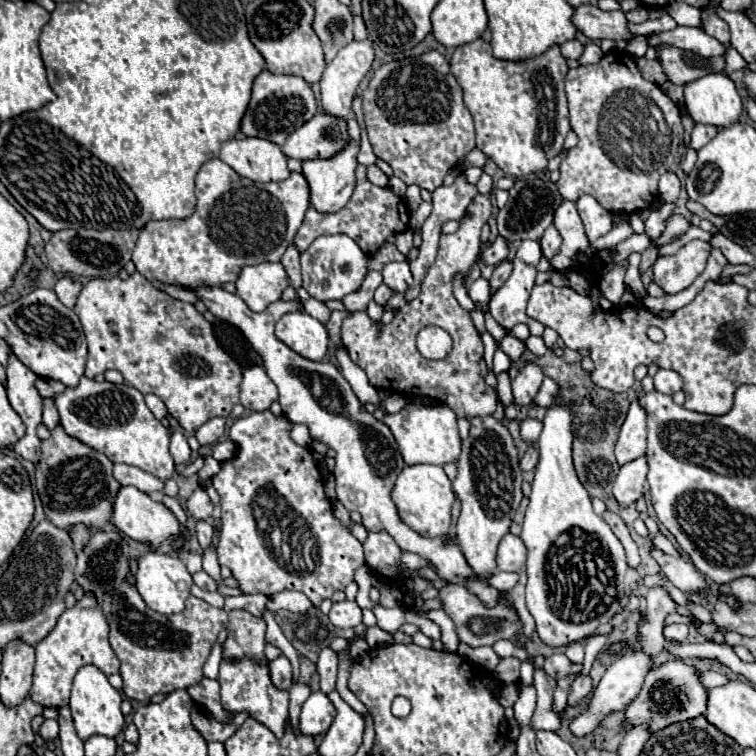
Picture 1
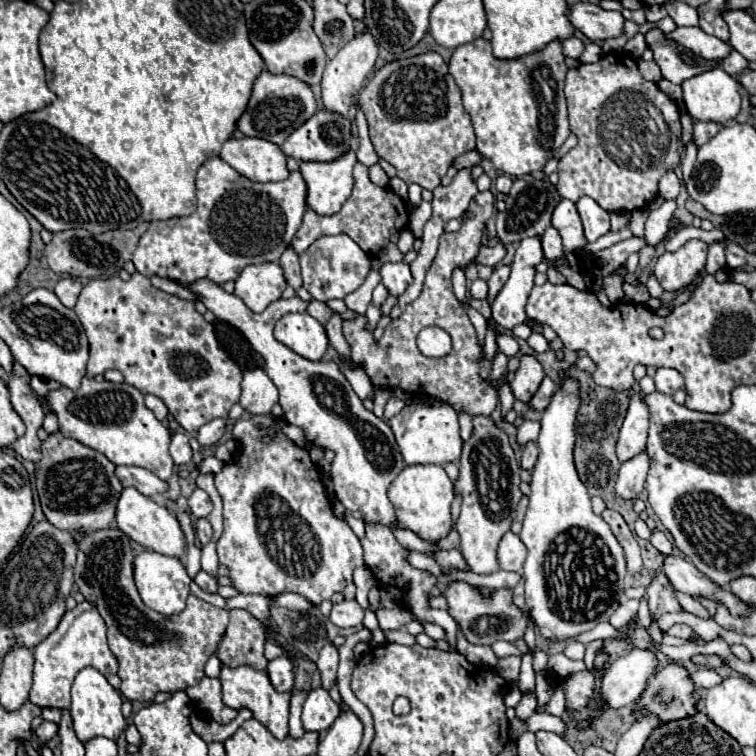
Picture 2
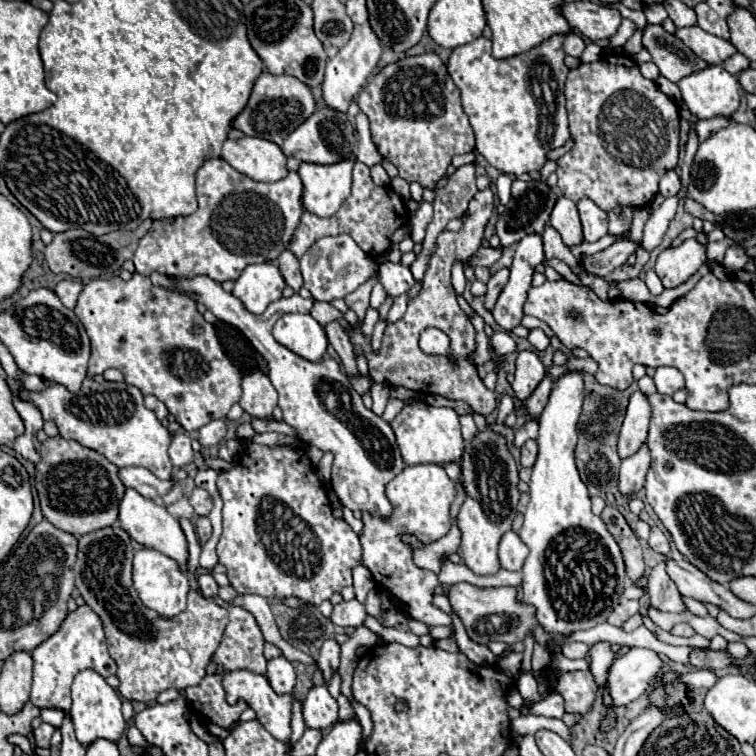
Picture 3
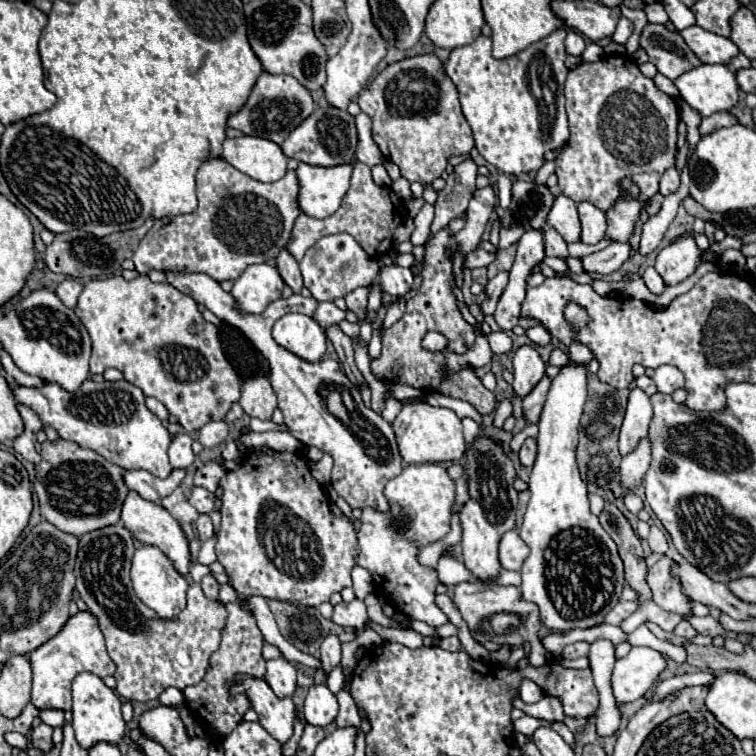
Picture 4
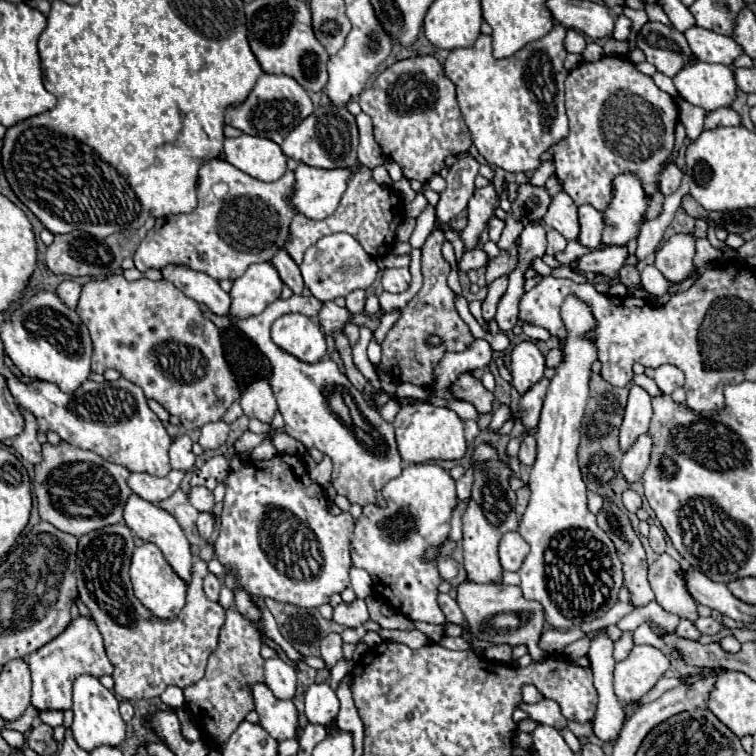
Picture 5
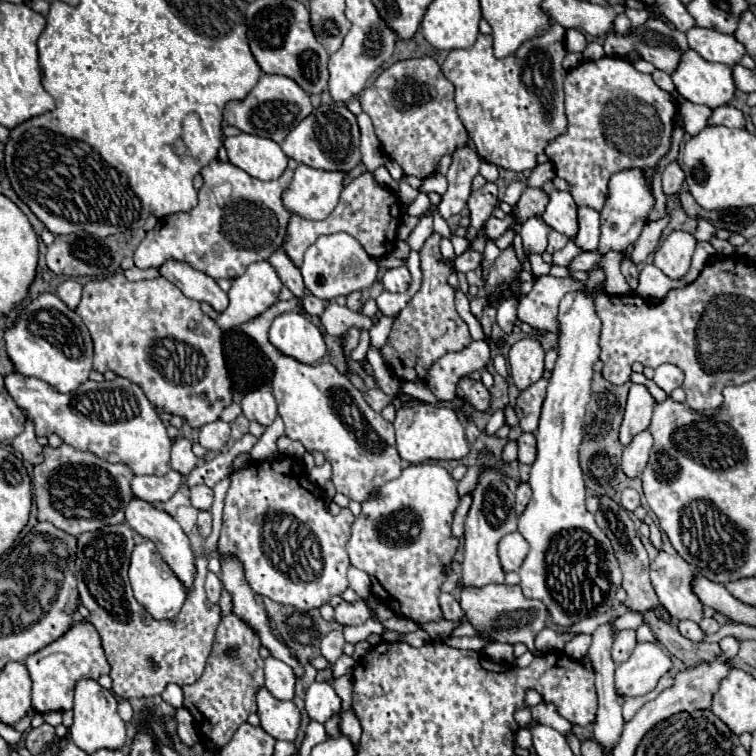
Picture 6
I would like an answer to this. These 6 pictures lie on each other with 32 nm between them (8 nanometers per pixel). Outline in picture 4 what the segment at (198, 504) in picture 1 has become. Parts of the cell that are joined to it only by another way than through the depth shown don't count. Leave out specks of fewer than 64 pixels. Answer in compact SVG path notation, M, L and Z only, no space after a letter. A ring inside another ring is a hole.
M194 488L188 500L196 508L198 514L210 514L214 508L214 496L206 488Z

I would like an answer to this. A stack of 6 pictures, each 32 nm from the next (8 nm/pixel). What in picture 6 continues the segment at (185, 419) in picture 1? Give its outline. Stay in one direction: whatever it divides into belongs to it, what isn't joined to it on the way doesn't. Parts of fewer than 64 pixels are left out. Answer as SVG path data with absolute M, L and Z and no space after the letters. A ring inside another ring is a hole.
M114 274L104 280L90 280L82 290L82 300L76 308L78 316L90 330L94 340L94 370L112 370L122 378L142 386L146 398L168 414L186 420L190 428L202 428L220 418L222 410L232 404L234 390L222 352L222 330L200 310L196 300L182 296L166 278L128 282L124 274Z

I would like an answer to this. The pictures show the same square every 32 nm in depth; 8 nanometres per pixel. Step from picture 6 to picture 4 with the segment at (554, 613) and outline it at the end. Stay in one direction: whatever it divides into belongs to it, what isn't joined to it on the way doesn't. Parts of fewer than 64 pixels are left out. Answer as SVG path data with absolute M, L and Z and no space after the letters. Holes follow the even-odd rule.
M570 304L570 306L566 306L564 314L566 314L566 320L568 320L572 326L586 326L586 322L588 322L588 318L586 318L586 312L584 312L582 308L578 308L576 304ZM570 344L568 348L570 364L562 368L562 372L552 380L552 388L548 392L548 400L538 420L538 458L534 462L530 474L530 502L524 514L524 522L518 530L520 538L528 544L530 554L520 570L522 574L522 598L538 604L542 624L550 632L570 632L576 628L592 628L606 618L610 608L620 600L624 586L624 564L618 556L618 546L610 538L610 534L602 528L598 516L590 512L586 484L580 478L576 466L576 444L578 444L578 422L582 416L582 408L586 402L586 368L582 362L588 362L592 352L582 344Z

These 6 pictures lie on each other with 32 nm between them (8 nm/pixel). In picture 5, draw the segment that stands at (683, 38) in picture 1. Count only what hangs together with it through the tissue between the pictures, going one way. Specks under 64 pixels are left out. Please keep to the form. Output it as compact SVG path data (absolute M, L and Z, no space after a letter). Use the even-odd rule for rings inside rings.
M700 26L688 28L684 36L692 52L702 62L718 62L718 64L730 66L742 54L742 48L730 36L722 36Z

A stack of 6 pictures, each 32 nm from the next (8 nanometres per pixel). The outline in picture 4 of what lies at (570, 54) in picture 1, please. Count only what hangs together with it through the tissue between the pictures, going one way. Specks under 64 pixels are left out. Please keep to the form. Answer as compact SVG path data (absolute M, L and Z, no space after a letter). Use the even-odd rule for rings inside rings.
M568 30L568 36L566 36L564 46L566 46L566 52L568 52L568 54L580 56L580 54L584 52L584 46L586 46L586 44L584 44L584 40L582 40L580 34L576 34L574 30Z

